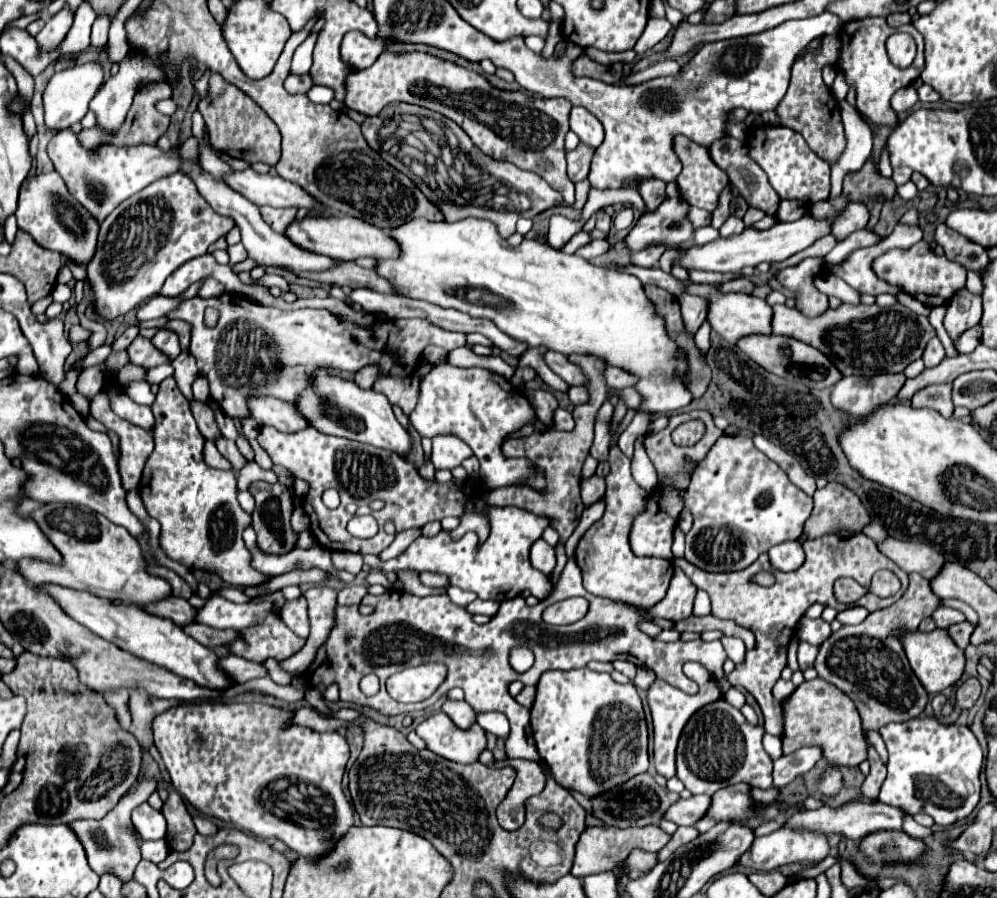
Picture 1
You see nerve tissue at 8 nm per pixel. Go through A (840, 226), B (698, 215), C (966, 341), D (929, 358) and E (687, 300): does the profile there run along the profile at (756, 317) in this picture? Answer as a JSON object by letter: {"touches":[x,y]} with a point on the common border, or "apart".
{"A":"apart","B":"apart","C":"apart","D":"apart","E":{"touches":[702,299]}}

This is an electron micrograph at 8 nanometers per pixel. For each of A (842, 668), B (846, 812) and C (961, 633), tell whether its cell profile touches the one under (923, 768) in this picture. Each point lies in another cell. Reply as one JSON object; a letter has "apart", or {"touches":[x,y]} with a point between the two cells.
{"A":{"touches":[899,721]},"B":{"touches":[891,805]},"C":"apart"}

